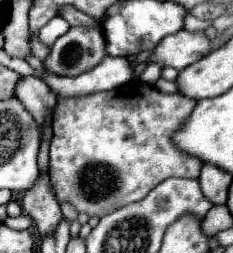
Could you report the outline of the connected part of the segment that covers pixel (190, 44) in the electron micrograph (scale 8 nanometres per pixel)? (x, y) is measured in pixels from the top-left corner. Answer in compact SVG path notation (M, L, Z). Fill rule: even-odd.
M178 31L174 35L168 35L166 39L162 39L156 49L154 55L148 59L148 63L156 61L160 65L170 65L178 71L182 71L184 67L192 65L194 61L206 57L208 53L212 53L214 47L210 43L210 39L204 35L204 31Z

